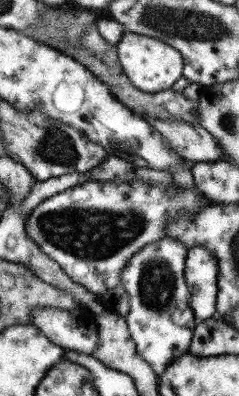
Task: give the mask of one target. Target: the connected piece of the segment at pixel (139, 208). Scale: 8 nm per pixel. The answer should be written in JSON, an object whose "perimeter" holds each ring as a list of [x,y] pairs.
{"perimeter":[[[96,181],[65,189],[52,195],[34,210],[25,222],[27,235],[39,249],[79,285],[96,296],[108,299],[115,312],[126,317],[129,312],[128,292],[121,276],[130,257],[146,245],[167,237],[167,226],[183,216],[196,216],[201,208],[214,203],[196,186],[164,188],[144,182]]]}

